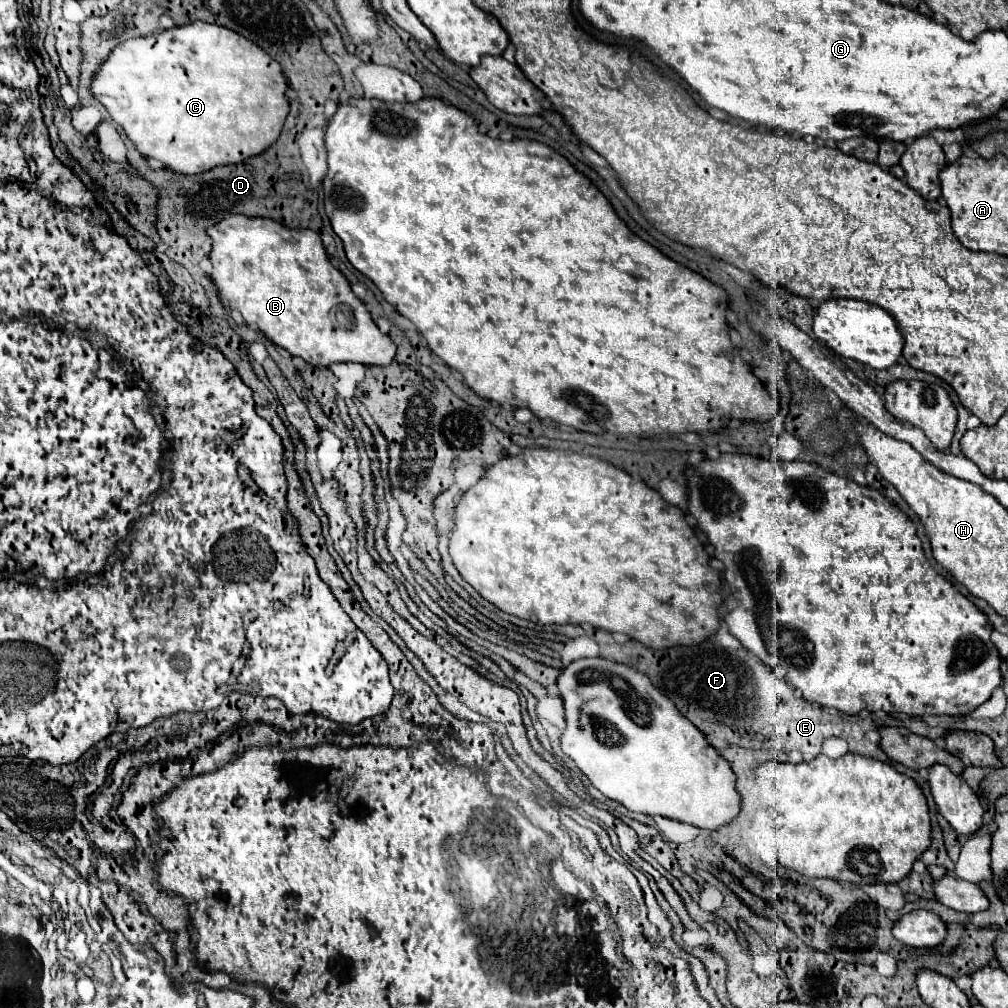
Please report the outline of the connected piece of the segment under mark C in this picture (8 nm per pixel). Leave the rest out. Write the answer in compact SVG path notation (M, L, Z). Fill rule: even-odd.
M195 21L183 27L173 27L167 29L163 33L155 33L149 37L137 37L137 39L129 39L121 45L117 45L113 49L113 53L109 55L109 59L101 65L99 73L95 75L93 83L91 83L91 91L95 95L97 101L101 101L107 111L111 113L113 121L117 125L121 125L127 133L127 137L135 143L135 147L145 155L145 157L153 157L163 161L169 169L177 171L177 173L185 173L185 175L193 175L193 173L201 173L201 171L209 171L217 165L231 165L231 163L241 163L249 157L261 155L267 147L271 147L281 133L281 127L285 123L285 117L289 113L289 101L285 103L285 91L287 91L287 77L281 71L281 65L269 57L265 51L261 51L261 47L257 47L255 43L251 43L249 39L237 35L235 31L221 27L221 25L211 25L205 21Z

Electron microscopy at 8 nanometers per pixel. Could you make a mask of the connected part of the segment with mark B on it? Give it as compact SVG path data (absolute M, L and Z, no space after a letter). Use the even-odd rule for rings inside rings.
M231 215L217 225L207 229L209 237L213 239L211 249L211 263L213 263L213 281L219 293L229 301L231 309L241 311L245 323L273 343L287 350L292 356L303 357L307 363L315 367L327 367L331 363L355 361L363 365L389 365L395 359L397 345L391 341L389 335L383 335L379 327L373 323L367 307L363 301L355 297L351 291L349 281L335 269L323 249L321 237L311 229L289 229L273 219L267 217L243 217ZM337 305L349 305L355 317L355 327L349 331L335 329L329 313Z

